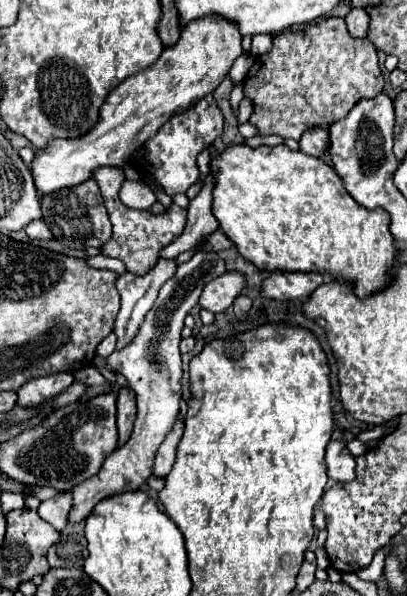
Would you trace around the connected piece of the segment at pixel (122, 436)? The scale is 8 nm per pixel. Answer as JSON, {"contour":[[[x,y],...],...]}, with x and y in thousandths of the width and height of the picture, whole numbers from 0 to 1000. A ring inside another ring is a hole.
{"contour":[[[292,651],[287,654],[287,718],[292,718],[292,748],[302,748],[322,725],[327,708],[337,701],[337,681],[332,681],[332,661],[322,651]]]}

